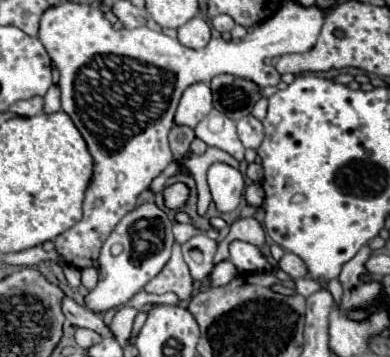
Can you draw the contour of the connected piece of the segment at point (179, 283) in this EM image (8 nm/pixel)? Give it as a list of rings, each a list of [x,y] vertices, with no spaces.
[[[174,243],[172,247],[172,257],[170,261],[164,265],[164,269],[146,283],[144,291],[154,293],[154,295],[162,295],[166,291],[172,291],[178,295],[180,301],[188,301],[194,293],[194,281],[188,275],[188,267],[182,261],[182,253],[180,253],[180,243]]]

